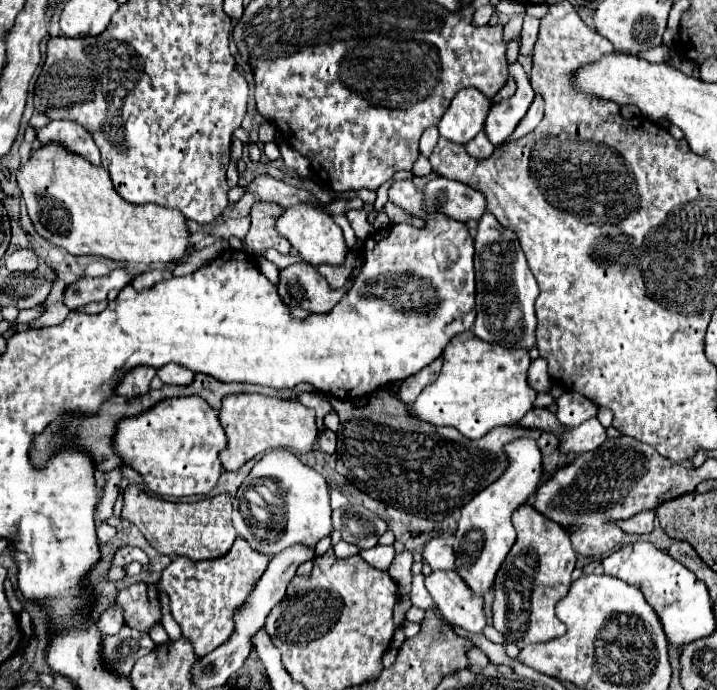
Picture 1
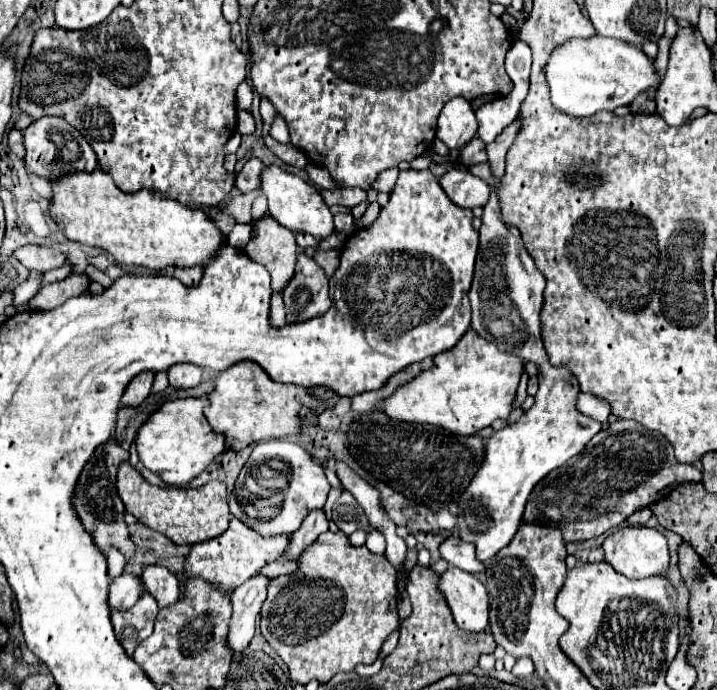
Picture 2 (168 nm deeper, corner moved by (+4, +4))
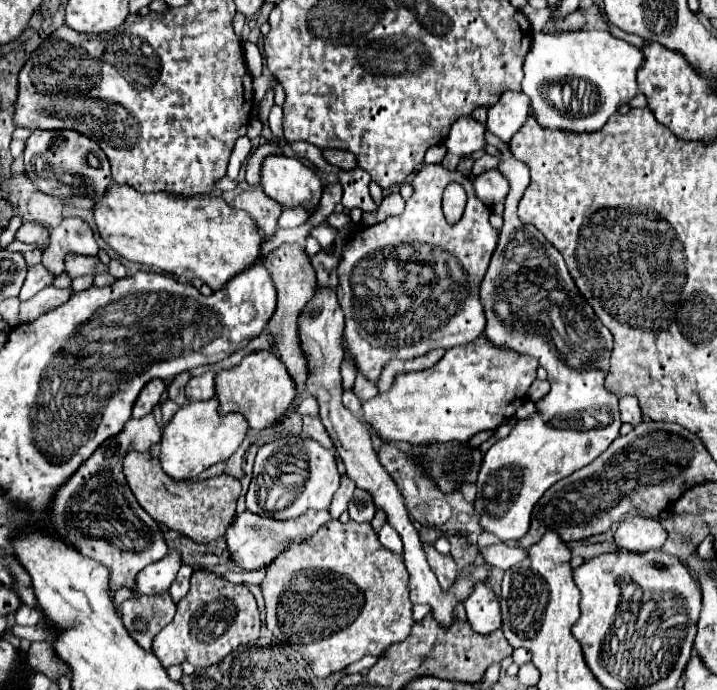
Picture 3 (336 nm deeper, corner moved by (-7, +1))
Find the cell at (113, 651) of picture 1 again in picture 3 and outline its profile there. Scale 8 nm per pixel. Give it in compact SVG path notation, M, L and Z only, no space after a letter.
M170 593L164 595L142 595L136 599L126 599L120 607L120 617L130 633L130 637L146 651L152 649L152 639L172 621L176 613L176 603Z

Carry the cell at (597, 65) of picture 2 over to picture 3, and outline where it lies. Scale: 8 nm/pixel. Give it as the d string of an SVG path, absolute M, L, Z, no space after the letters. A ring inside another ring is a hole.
M566 31L566 33L534 33L530 51L524 57L524 81L522 91L530 97L530 111L544 129L556 129L562 133L592 133L606 125L606 121L618 111L620 105L628 103L636 93L636 71L642 65L644 55L638 47L612 37L608 31ZM548 79L584 79L592 87L590 95L586 93L586 109L578 115L560 113L546 101L542 83Z

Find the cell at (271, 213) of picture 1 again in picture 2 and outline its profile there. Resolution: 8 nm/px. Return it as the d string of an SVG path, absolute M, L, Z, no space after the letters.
M269 214L257 218L253 220L253 232L251 240L245 246L245 252L253 262L263 264L269 270L271 288L275 292L281 292L287 286L289 276L293 276L297 258L293 232L279 228Z

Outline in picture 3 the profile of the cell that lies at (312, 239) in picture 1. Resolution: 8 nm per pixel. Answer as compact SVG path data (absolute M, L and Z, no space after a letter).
M268 155L264 159L262 173L260 173L260 185L270 199L274 199L286 207L304 205L314 211L318 207L320 195L322 195L322 183L318 179L318 175L310 167L306 167L300 159L286 157L286 155Z

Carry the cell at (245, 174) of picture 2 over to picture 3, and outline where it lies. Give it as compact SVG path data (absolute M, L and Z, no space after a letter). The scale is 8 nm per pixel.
M266 143L266 145L256 147L256 149L250 153L250 157L248 157L248 161L246 161L246 181L248 181L250 185L258 185L258 183L260 183L260 165L262 165L262 161L264 161L264 157L266 157L268 153L280 153L280 147Z

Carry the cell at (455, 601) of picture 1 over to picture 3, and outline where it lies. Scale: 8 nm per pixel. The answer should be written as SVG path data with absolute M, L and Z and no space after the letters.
M486 583L476 585L474 593L464 601L464 607L468 613L468 621L476 633L488 635L488 633L500 629L500 625L502 625L500 603L498 603L498 597L494 595L494 591Z

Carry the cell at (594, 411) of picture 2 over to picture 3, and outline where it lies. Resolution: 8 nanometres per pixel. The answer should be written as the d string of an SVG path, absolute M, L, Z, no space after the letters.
M624 395L620 399L620 411L622 411L622 421L630 425L642 423L642 409L638 405L638 399L632 395Z

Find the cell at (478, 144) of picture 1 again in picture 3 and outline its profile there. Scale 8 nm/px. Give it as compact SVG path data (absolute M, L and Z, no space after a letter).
M484 155L484 157L480 157L480 159L474 163L472 175L480 175L480 173L484 173L484 171L488 171L488 169L494 169L494 167L498 167L498 159L492 157L492 155Z

